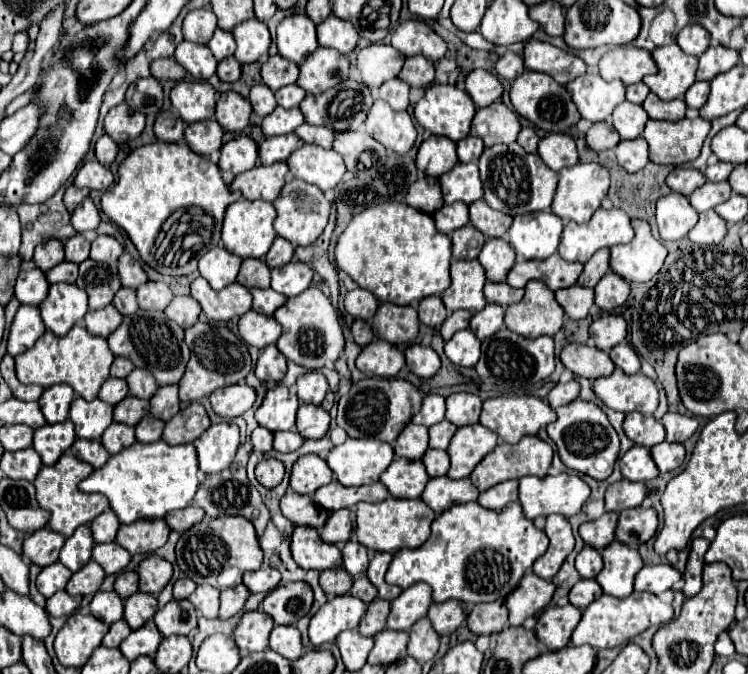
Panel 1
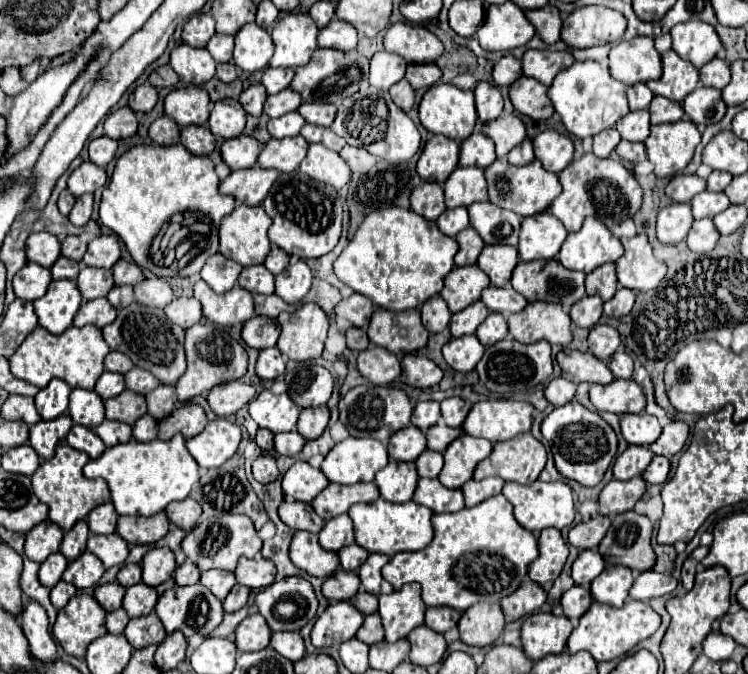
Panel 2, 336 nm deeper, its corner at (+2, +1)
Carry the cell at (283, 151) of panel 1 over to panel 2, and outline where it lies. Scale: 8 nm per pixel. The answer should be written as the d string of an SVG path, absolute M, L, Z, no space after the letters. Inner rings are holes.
M302 136L294 138L282 138L282 140L270 140L262 146L262 152L258 156L258 166L262 168L274 168L280 172L294 172L300 162L306 158L308 142Z

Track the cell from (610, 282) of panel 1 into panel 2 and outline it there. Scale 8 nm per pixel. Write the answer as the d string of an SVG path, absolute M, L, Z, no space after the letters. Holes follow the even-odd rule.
M618 288L614 298L604 302L604 314L610 318L622 318L630 314L632 306L634 306L634 292L628 288Z

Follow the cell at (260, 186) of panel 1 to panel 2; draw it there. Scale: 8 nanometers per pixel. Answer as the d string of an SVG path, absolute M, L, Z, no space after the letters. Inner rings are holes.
M252 166L248 170L232 172L224 182L220 182L220 194L230 194L236 198L236 204L258 206L272 188L278 172Z

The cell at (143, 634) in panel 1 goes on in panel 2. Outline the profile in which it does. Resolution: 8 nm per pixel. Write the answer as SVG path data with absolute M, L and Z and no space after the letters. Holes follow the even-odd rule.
M156 614L132 618L124 630L124 636L134 648L146 648L150 644L160 644L166 638L166 630Z

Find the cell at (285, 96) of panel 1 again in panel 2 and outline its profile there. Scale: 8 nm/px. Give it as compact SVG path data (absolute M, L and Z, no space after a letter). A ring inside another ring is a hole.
M286 88L274 96L268 96L266 98L266 104L264 104L264 112L270 116L270 118L278 118L278 116L284 116L288 112L294 112L298 110L298 106L302 104L302 98L298 92L294 92L292 88Z

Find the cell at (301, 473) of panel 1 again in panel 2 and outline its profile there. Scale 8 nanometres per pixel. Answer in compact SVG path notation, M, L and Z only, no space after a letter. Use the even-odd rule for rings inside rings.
M296 460L282 476L284 494L300 502L312 502L324 486L328 486L326 476L302 460Z

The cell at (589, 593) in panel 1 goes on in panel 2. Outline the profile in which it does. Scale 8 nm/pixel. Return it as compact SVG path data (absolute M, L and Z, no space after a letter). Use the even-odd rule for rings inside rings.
M574 586L574 588L570 588L568 592L562 594L560 604L562 604L564 616L570 618L572 622L578 622L578 618L590 608L590 604L592 604L592 594L590 594L588 588Z

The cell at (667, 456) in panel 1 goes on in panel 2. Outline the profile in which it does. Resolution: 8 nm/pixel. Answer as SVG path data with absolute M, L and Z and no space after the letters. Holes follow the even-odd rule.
M654 456L654 460L648 464L648 468L644 470L642 478L648 484L664 484L668 480L668 472L670 472L670 462L664 456Z

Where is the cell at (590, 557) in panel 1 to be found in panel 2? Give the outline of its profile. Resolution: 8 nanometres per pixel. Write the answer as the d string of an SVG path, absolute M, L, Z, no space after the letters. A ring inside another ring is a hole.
M582 550L572 564L572 578L576 584L590 588L590 582L604 570L604 558L598 550Z

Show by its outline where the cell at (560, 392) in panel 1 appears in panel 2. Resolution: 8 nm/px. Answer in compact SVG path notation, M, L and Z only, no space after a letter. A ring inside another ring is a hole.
M558 376L558 378L552 378L550 384L546 386L544 390L546 394L546 400L554 406L564 406L568 402L574 400L574 394L576 394L576 382L566 378L566 376Z

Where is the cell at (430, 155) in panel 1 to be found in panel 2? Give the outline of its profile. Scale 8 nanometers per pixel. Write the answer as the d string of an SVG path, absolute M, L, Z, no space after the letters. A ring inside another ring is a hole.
M432 136L418 160L418 174L428 182L438 182L440 186L458 166L458 142L446 136Z

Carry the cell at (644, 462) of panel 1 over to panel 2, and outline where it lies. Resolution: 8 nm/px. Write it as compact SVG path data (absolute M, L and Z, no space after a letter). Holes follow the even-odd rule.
M628 446L614 462L614 478L616 480L630 480L640 476L646 466L652 462L654 454L646 446Z

